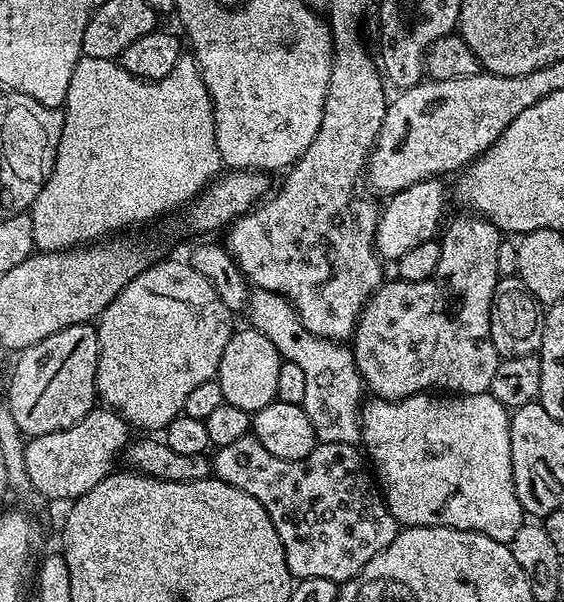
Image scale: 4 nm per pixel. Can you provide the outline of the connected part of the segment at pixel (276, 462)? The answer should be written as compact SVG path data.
M250 433L239 437L239 441L232 445L223 445L212 452L212 478L235 485L235 489L243 489L243 493L255 497L255 501L267 509L267 517L271 517L275 533L279 533L279 541L285 550L285 564L294 580L327 577L332 583L340 585L354 579L371 557L387 549L387 545L395 541L399 530L398 521L389 512L362 452L357 450L352 443L318 442L316 449L307 457L299 461L283 461L283 457L267 453L267 449L263 449L263 445L259 445L257 438Z

